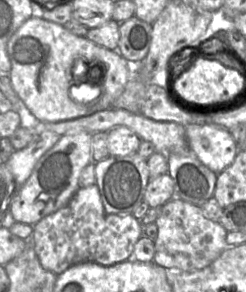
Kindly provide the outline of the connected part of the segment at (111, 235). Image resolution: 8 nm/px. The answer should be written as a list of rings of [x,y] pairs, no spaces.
[[[95,183],[80,187],[66,206],[37,222],[29,241],[34,246],[42,267],[59,275],[79,263],[112,266],[132,259],[134,245],[141,237],[141,221],[132,214],[108,213]]]

